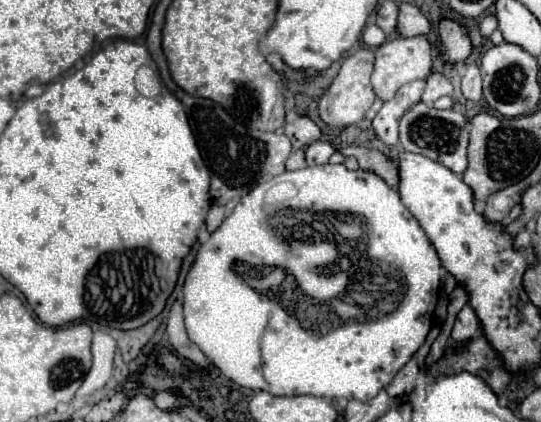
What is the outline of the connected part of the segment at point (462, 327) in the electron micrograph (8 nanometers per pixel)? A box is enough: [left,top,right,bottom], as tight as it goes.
[453,304,479,346]

